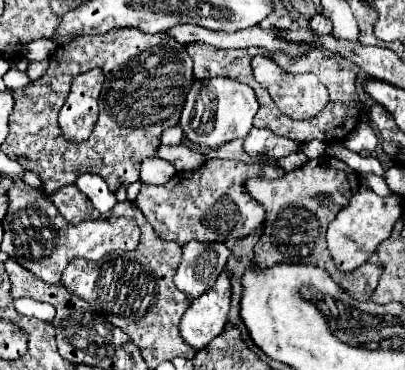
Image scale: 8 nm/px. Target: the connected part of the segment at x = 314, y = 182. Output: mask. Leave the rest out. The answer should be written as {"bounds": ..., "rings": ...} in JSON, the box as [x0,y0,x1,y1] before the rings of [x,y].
{"bounds":[246,156,382,300],"rings":[[[320,156],[318,160],[308,160],[304,166],[300,166],[298,170],[286,172],[284,176],[272,180],[266,176],[254,176],[246,182],[248,192],[264,206],[266,210],[266,220],[264,220],[264,230],[262,230],[262,238],[256,244],[254,252],[256,252],[256,264],[260,266],[270,266],[274,262],[306,262],[306,264],[316,264],[322,266],[324,270],[330,272],[330,276],[334,276],[334,282],[338,282],[354,300],[370,300],[370,294],[376,290],[378,278],[382,274],[382,268],[378,264],[364,264],[352,272],[340,272],[332,260],[332,254],[328,252],[326,246],[326,228],[328,224],[336,218],[336,214],[348,206],[350,198],[354,196],[354,192],[360,188],[360,176],[348,168],[344,162],[340,162],[338,158],[330,158],[330,156]]]}

